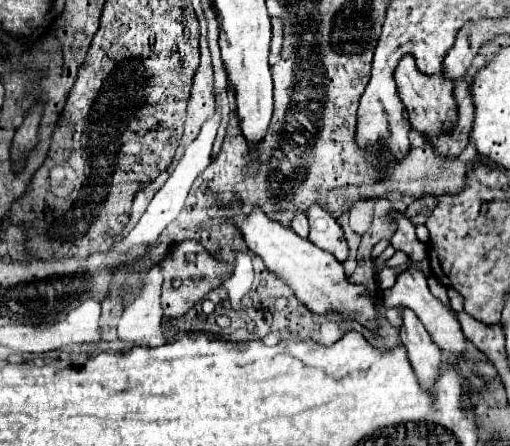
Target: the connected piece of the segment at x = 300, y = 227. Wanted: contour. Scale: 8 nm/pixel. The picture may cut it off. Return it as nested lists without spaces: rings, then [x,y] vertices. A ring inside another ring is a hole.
[[[296,212],[294,220],[292,220],[292,228],[298,236],[308,240],[308,220],[306,220],[306,216],[302,216],[302,212]]]

